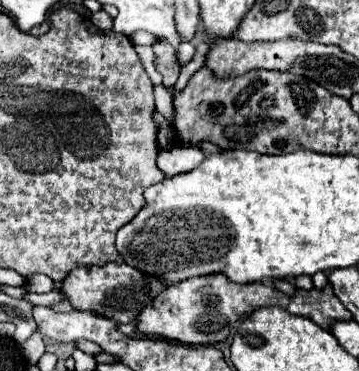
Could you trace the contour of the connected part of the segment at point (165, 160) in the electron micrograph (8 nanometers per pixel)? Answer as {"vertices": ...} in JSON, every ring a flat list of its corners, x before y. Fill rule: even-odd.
{"vertices":[[162,147,158,153,158,169,164,173,164,177,172,177,184,171,194,169,198,163,202,163,204,153,200,149,192,147]]}

